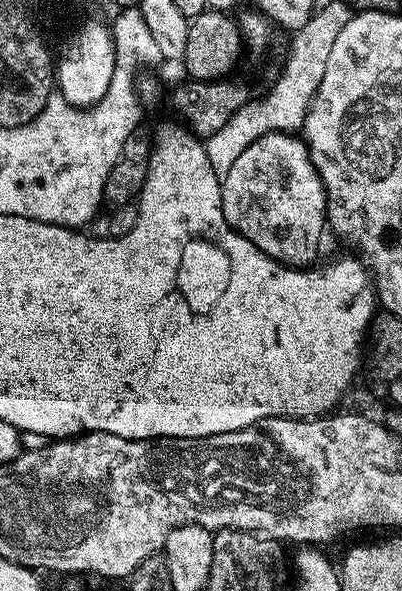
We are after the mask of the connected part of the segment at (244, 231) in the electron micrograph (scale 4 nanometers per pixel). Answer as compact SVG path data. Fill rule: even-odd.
M275 131L258 137L240 155L236 163L221 174L222 210L224 219L244 239L248 239L260 251L283 263L310 263L322 241L322 232L327 232L326 188L310 162L310 150L305 140L290 131Z

